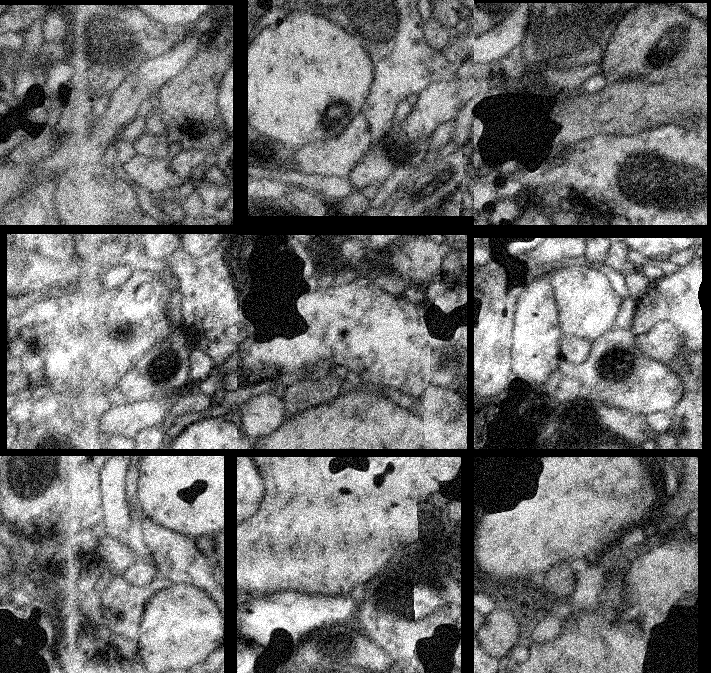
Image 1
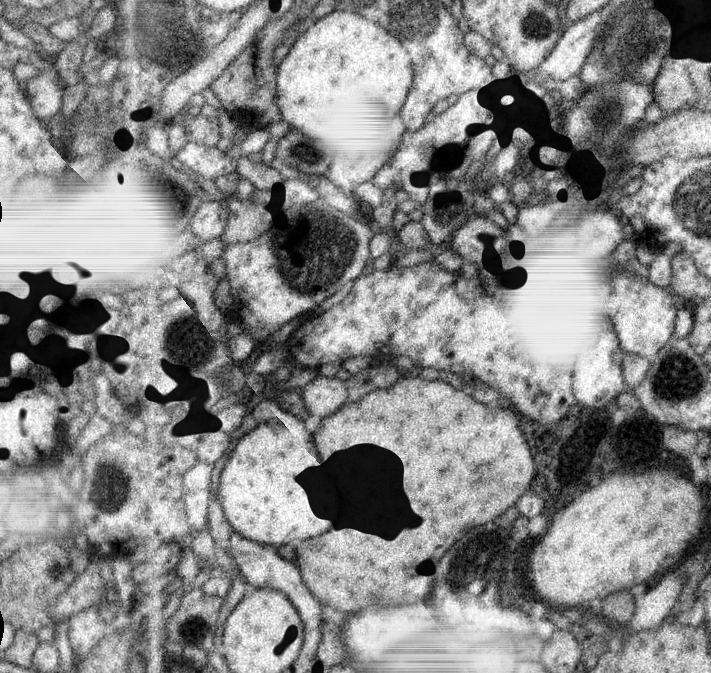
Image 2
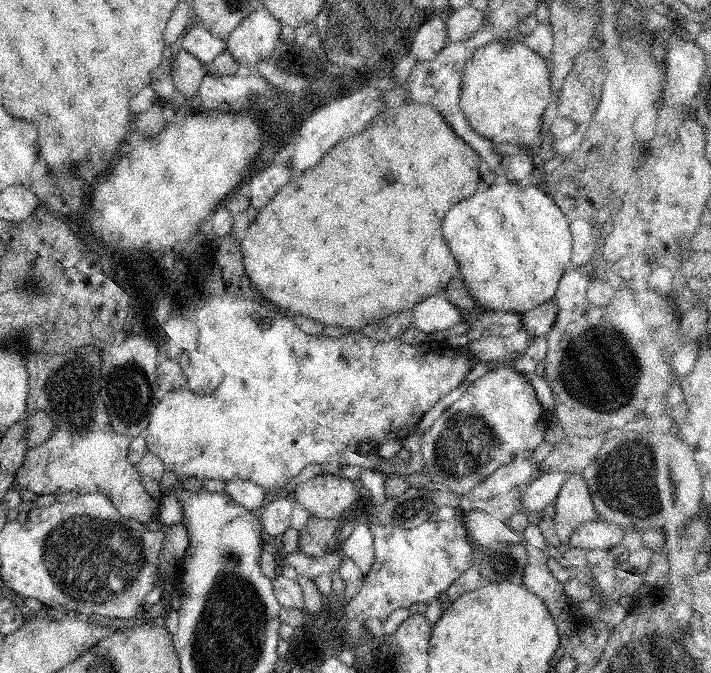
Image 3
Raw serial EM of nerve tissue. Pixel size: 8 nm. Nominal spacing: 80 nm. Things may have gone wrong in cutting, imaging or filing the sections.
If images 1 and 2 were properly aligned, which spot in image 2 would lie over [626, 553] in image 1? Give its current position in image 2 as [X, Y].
[690, 574]

